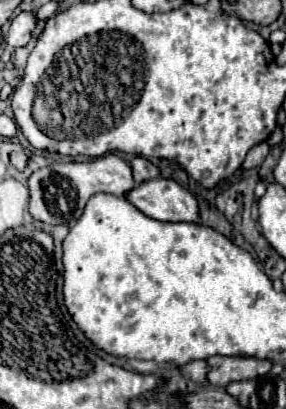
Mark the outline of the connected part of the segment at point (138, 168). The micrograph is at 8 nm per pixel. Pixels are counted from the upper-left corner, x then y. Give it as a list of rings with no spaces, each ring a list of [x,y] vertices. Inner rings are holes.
[[[136,156],[130,162],[130,168],[132,168],[132,176],[134,176],[134,182],[136,184],[140,184],[142,180],[146,182],[146,180],[152,180],[152,178],[158,178],[160,176],[158,168],[152,162],[148,162],[146,158],[142,158],[142,156]]]

